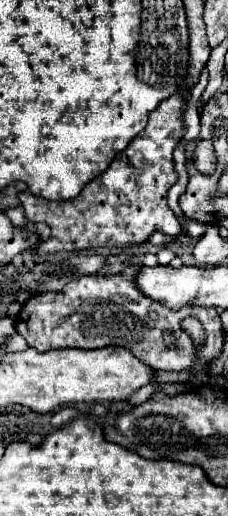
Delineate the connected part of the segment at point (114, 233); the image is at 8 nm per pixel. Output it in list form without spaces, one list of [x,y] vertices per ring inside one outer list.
[[[173,94],[149,114],[145,130],[133,138],[121,154],[117,154],[117,158],[109,164],[109,170],[89,182],[77,198],[53,202],[37,198],[31,192],[21,192],[19,200],[25,208],[27,220],[51,226],[51,236],[37,248],[37,254],[139,244],[155,230],[169,236],[181,234],[179,220],[167,206],[167,190],[177,182],[173,150],[185,132],[183,106],[179,106],[179,94]]]

